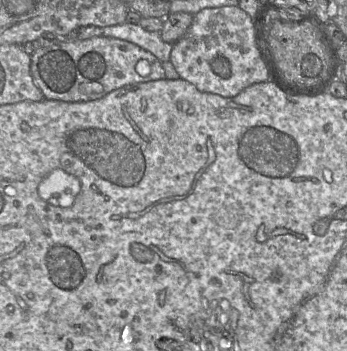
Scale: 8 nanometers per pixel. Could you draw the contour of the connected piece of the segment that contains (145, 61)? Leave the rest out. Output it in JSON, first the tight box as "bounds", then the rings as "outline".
{"bounds":[31,35,166,102],"outline":[[[104,35],[40,47],[31,54],[31,75],[44,98],[66,102],[91,101],[125,85],[166,78],[161,61],[152,53],[132,42]]]}

